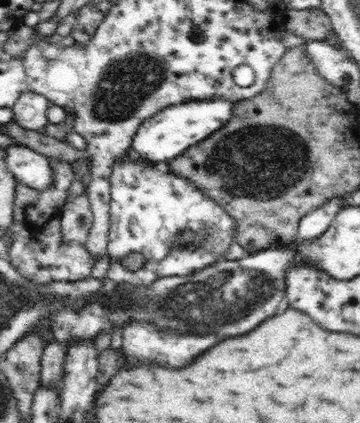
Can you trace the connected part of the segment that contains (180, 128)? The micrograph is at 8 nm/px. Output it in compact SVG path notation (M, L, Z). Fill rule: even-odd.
M219 98L188 101L163 108L138 127L129 150L152 164L163 166L169 160L178 158L190 146L206 140L210 134L220 130L232 118L232 112L234 101Z

